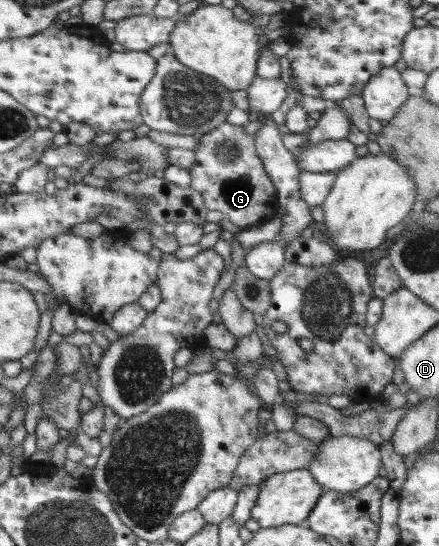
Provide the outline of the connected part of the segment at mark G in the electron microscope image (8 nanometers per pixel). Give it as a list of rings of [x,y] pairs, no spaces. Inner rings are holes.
[[[225,121],[197,139],[195,161],[189,169],[190,188],[201,195],[209,211],[219,211],[231,225],[242,230],[259,226],[277,215],[279,205],[275,199],[275,188],[261,160],[255,155],[254,135],[245,134],[241,125]]]

